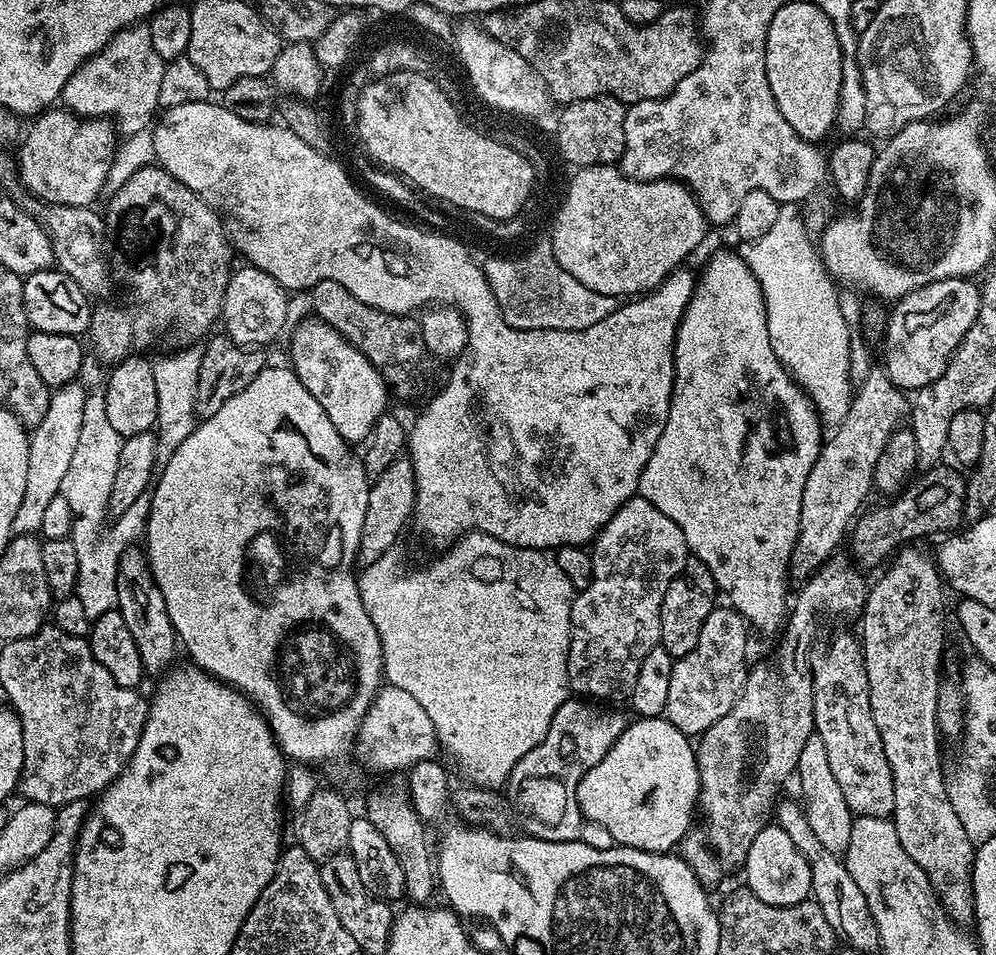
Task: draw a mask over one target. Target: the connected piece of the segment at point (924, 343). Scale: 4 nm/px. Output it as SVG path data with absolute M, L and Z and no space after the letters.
M955 276L915 288L895 301L882 341L882 368L888 373L894 387L919 390L944 373L952 352L962 342L962 338L966 338L966 330L974 326L974 318L978 318L980 288L972 283L971 279Z

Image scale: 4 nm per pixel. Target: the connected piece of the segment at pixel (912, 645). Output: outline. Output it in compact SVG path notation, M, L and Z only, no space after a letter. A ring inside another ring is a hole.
M920 546L901 547L891 557L887 567L883 569L885 572L877 578L876 585L873 588L871 585L867 589L864 606L859 613L859 616L861 616L858 639L864 650L866 674L868 675L868 689L870 690L870 710L874 714L874 722L878 726L878 734L882 734L882 750L886 750L886 762L890 762L890 766L892 767L892 777L894 778L894 810L892 811L890 819L896 826L898 842L902 842L902 850L906 850L906 854L910 854L910 858L914 858L914 862L918 862L918 866L922 866L922 870L926 874L928 881L932 884L932 888L936 892L940 904L943 906L945 912L948 913L949 920L957 926L965 926L964 924L971 925L976 919L974 898L972 897L972 857L974 855L974 845L972 839L968 837L966 830L962 827L962 822L958 819L958 814L954 814L954 806L950 806L948 785L946 783L946 768L945 765L940 765L940 743L942 743L942 740L939 736L938 725L936 723L936 700L940 697L942 687L942 681L940 681L940 655L944 652L944 620L940 617L940 611L944 608L945 589L942 587L942 577L940 569L936 566L935 559L929 553L927 556L922 549L916 547Z

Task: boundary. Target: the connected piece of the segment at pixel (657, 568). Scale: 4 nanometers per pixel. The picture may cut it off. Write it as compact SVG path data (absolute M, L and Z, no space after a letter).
M639 494L596 533L590 551L592 581L572 597L568 687L580 698L616 702L631 697L642 658L659 645L662 598L690 553L679 526Z

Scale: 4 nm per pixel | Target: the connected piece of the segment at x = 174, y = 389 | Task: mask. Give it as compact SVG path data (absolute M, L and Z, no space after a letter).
M188 346L185 352L176 352L173 356L164 356L153 363L154 387L158 389L158 418L156 419L156 462L163 466L190 438L190 434L196 429L198 417L196 414L196 387L198 386L198 366L200 365L201 349L196 346Z

